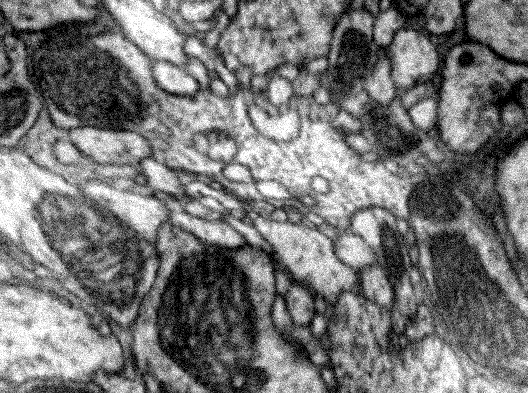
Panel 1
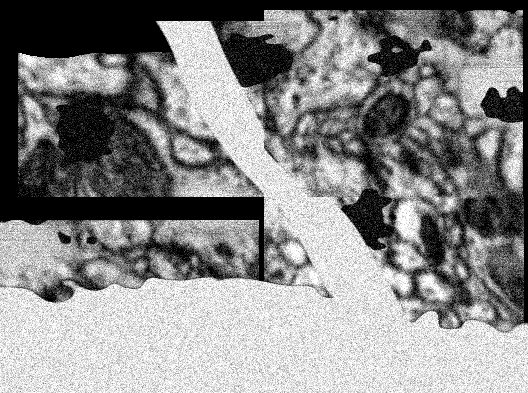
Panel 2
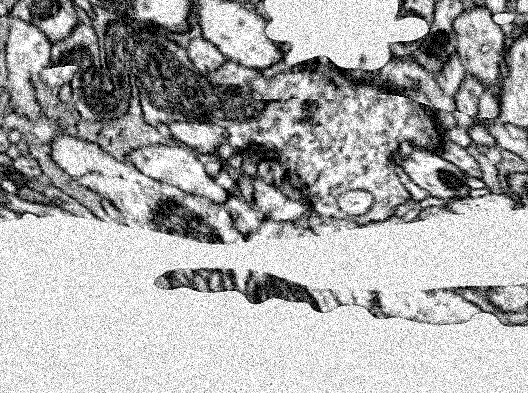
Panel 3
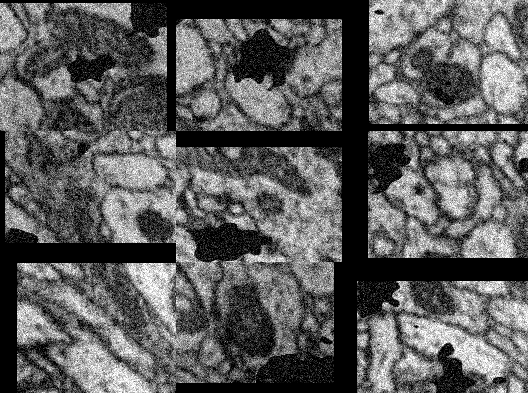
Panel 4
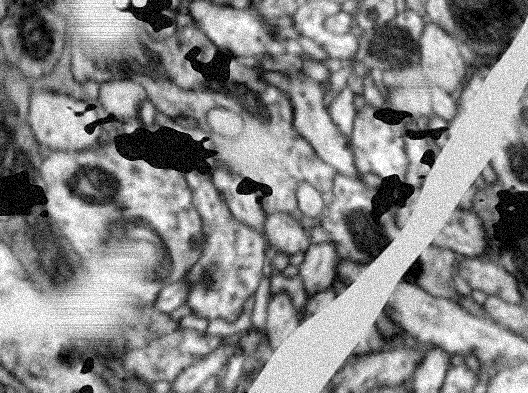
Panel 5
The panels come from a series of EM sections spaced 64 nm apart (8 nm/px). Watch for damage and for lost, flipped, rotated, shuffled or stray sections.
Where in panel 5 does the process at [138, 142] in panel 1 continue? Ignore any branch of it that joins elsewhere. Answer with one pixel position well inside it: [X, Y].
[124, 99]

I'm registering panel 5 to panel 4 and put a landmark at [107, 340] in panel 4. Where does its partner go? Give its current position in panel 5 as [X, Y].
[14, 263]

